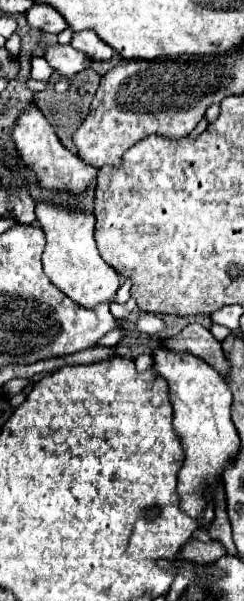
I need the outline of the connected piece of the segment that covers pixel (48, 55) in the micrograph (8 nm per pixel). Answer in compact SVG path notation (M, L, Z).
M52 45L44 51L44 59L50 63L50 67L54 71L58 71L60 75L74 75L78 71L84 71L88 69L90 65L90 57L82 51L76 51L72 49L70 45Z

